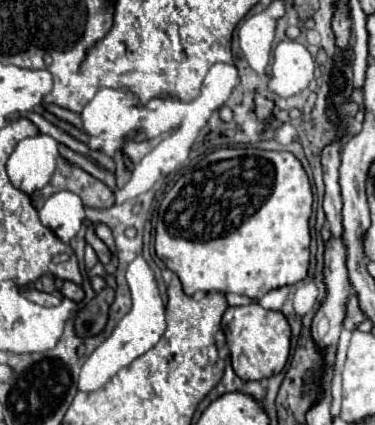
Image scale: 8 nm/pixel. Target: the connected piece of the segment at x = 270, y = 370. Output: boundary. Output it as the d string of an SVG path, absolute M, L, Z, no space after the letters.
M256 302L228 308L222 318L222 330L230 348L232 368L242 380L264 380L282 372L286 366L290 354L290 326L282 312L264 310Z

